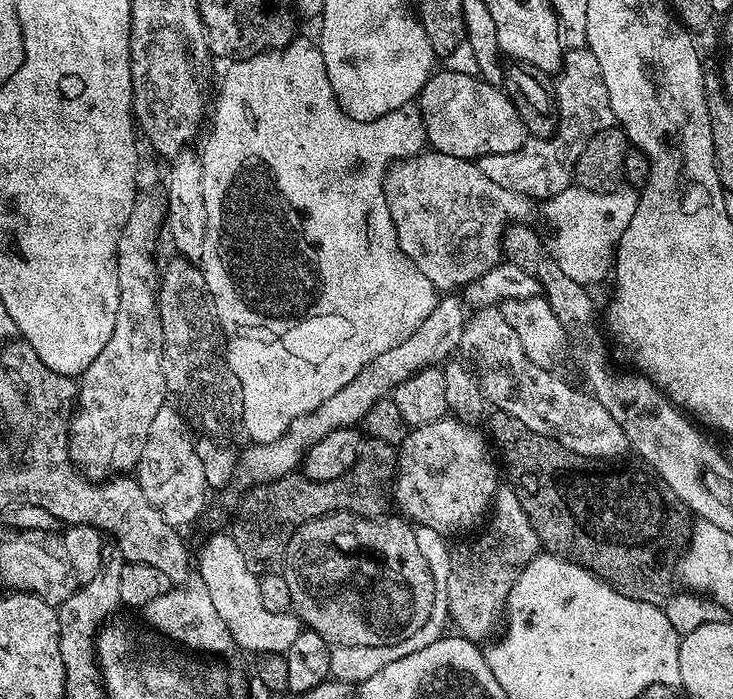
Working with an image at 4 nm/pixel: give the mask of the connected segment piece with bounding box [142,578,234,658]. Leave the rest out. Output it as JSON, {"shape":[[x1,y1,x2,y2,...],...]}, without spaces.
{"shape":[[199,578,183,586,173,587,172,591,162,598,154,598,154,602,150,602,142,609,142,616,145,616,162,635,177,640,177,645,193,653,215,654,217,657,225,658,224,656,234,651,232,634,226,622,222,620,222,614,218,614,218,610,214,608,210,590,206,590,206,586]]}

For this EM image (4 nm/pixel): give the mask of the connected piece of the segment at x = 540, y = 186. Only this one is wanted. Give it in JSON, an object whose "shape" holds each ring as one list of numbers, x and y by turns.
{"shape":[[567,49,559,71,554,76,556,105,560,107,560,121,556,132,548,140,529,138,510,154,481,156,478,163,482,174,498,186,511,192,543,202,560,194,574,184,578,154,598,134,598,130,617,127,616,115,610,106,610,94,606,94,606,82,602,82,602,66,588,49]]}

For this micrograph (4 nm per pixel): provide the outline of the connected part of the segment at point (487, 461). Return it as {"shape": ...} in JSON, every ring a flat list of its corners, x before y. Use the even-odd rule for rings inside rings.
{"shape":[[445,418,438,422,418,424,409,430,398,446,396,457,394,504,395,507,400,507,397,508,399,515,407,518,413,525,430,526,430,530,438,530,446,538,460,536,463,532,471,533,485,523,492,507,492,499,496,496,497,488,501,487,502,472,501,469,500,472,496,469,496,464,488,453,489,441,485,433,480,433,476,428,479,427,467,420]]}

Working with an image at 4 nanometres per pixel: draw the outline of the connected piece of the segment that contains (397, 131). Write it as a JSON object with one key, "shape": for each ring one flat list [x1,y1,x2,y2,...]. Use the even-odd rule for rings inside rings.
{"shape":[[297,38,290,41,285,48,277,48,274,52,260,52,257,56,251,56,249,60,237,60,229,63,227,66,229,67,228,73,225,74,224,81,220,84,220,93,216,96,216,113,213,116,211,113,210,116,210,124,212,120,212,133,209,134,208,141,204,144,204,152,201,151,199,153,200,165,202,166,202,190,206,198,206,242,202,246,202,254,198,261,198,267,204,273,206,286,214,298,214,306,220,319,220,329,224,331,228,365,232,367,232,373,235,374,238,382,242,386,242,410,244,411,243,431,246,433,247,439,249,436,249,441,257,444,269,444,278,438,282,438,286,434,288,427,298,418,310,414,315,408,320,408,322,402,326,402,326,398,338,394,338,390,342,390,342,386,346,386,350,381,356,379,356,376,367,364,374,362,374,358,378,358,378,354,382,354,386,350,398,346,398,342,410,338,410,334,414,334,418,330,418,326,422,326,422,322,426,322,426,318,430,318,430,310,434,310,438,299,438,289,430,282,430,278,426,278,422,274,422,270,418,270,418,266,414,266,414,262,410,262,410,258,398,246,394,222,390,218,390,210,386,206,386,198,384,197,384,174,386,169,393,162,407,157,409,154,415,154,421,151,425,147,426,137,423,127,400,128,400,124,396,121,396,118,358,122,354,118,347,116,340,108,340,103,336,101,336,95,330,86,330,78,326,74,326,66,322,62,322,54,320,53,319,47,313,41,311,44,308,40]]}

